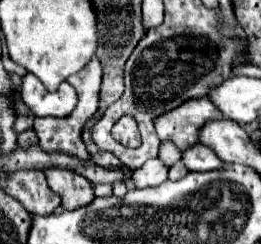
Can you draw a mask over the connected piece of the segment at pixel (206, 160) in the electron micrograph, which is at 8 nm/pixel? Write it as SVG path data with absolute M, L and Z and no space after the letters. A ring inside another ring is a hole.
M194 144L188 150L184 150L182 152L182 162L190 172L208 172L208 170L216 170L224 164L204 144Z

